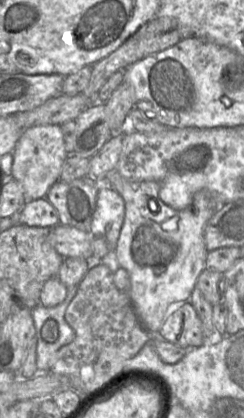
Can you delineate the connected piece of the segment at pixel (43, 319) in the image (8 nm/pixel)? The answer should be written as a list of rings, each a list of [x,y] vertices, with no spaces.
[[[67,287],[66,298],[57,306],[44,307],[39,304],[31,309],[36,330],[36,364],[39,371],[51,372],[57,351],[75,338],[75,331],[65,320],[65,312],[77,288]]]

